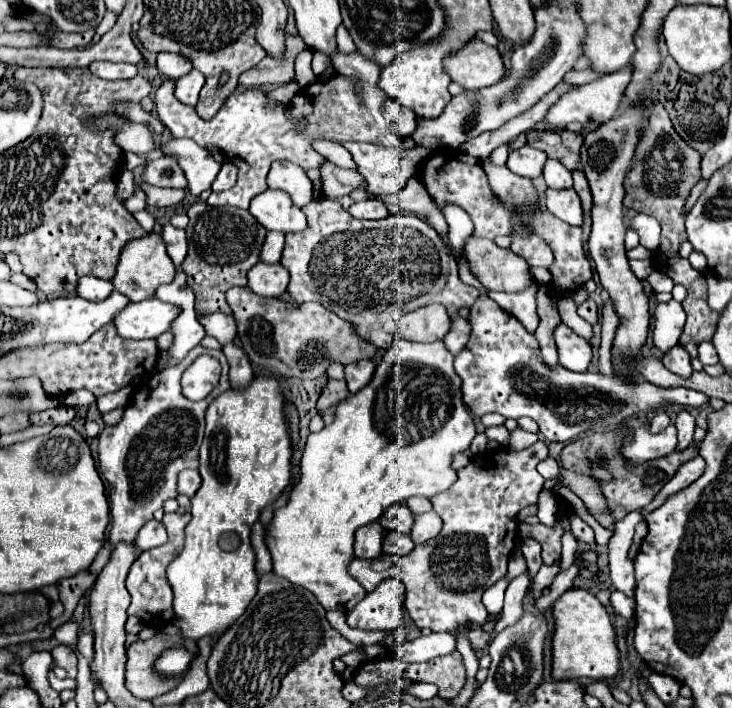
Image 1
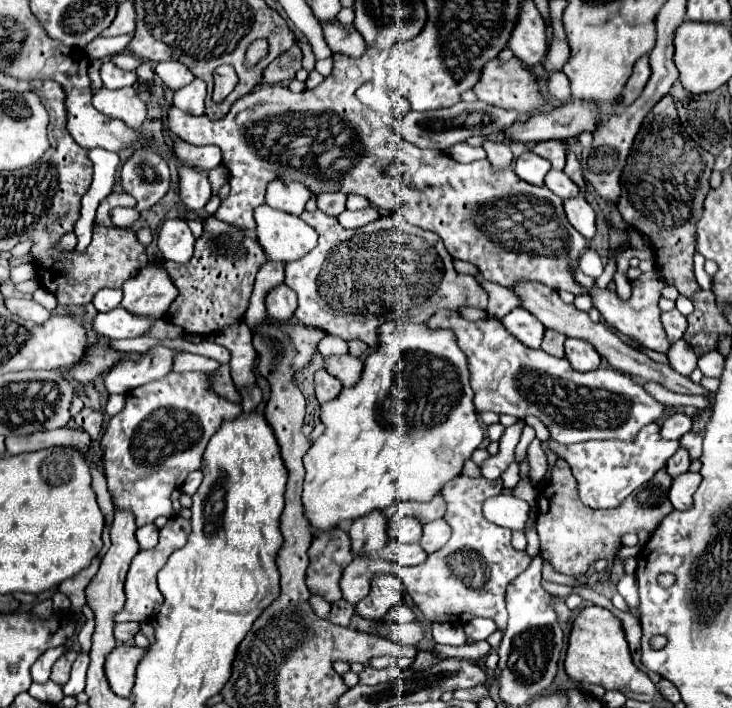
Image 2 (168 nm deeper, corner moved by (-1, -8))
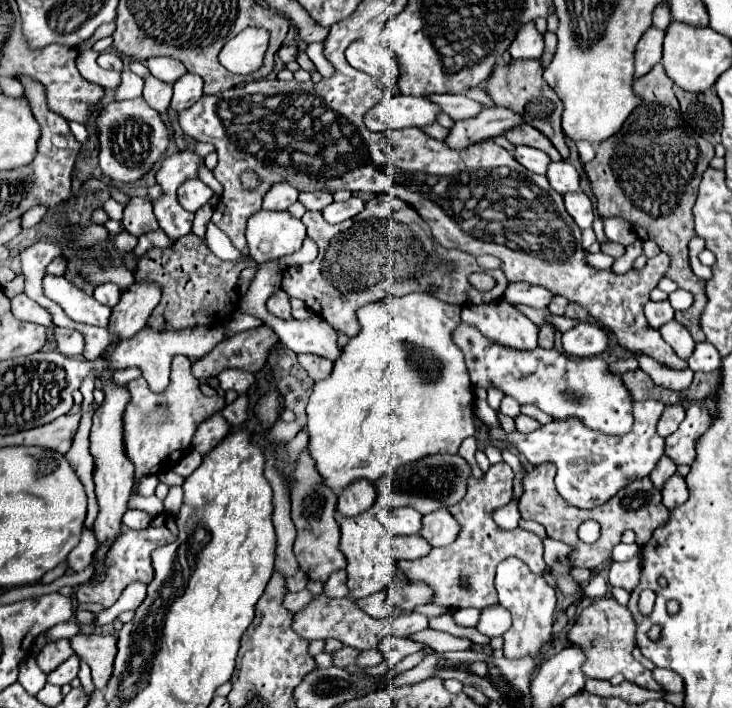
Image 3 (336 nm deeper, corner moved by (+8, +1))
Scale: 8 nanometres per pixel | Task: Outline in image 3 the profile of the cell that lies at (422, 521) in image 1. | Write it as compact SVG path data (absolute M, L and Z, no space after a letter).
M445 508L441 512L433 512L427 514L423 518L423 528L421 528L421 536L431 544L431 546L449 546L451 542L457 540L461 526L459 522L451 516L451 512Z

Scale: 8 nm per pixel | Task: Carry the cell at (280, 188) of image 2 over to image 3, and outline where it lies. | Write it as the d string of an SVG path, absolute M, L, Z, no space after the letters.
M281 184L281 186L273 186L265 198L263 198L263 208L265 210L287 210L295 200L297 200L297 190L293 190L293 186L289 184Z

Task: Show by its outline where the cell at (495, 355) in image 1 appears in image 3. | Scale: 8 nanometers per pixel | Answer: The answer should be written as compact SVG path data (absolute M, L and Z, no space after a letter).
M461 324L453 336L465 354L473 386L497 386L507 396L517 398L521 404L535 404L553 418L575 416L585 422L585 426L605 434L627 434L631 430L631 394L623 386L621 378L607 370L607 364L601 358L573 360L557 350L543 348L535 348L533 352L509 350L491 344L487 338L481 338L473 326L465 324Z

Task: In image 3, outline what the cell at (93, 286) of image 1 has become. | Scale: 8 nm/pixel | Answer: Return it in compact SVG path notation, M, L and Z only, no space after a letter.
M107 282L107 284L101 284L101 286L97 286L97 290L95 290L95 300L97 302L101 302L101 304L105 304L105 306L109 306L109 308L113 308L117 302L119 302L119 298L121 298L121 290L119 290L119 286L117 284L113 284L113 282Z

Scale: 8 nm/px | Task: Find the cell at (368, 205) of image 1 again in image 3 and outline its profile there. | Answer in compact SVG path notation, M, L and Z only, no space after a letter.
M351 196L347 202L333 202L333 204L329 204L323 210L323 218L329 224L339 224L339 222L343 222L347 218L357 216L363 210L363 206L365 206L365 202L359 196Z

